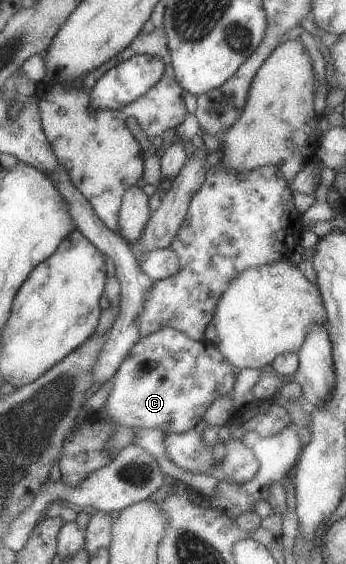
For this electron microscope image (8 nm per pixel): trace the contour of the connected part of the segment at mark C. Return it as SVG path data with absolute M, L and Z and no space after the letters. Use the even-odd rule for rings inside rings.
M164 327L142 337L117 368L113 388L101 411L104 415L103 420L129 429L158 429L167 436L187 433L196 428L195 425L204 417L208 405L223 394L233 393L236 381L233 366L214 342L206 339L197 341L174 327Z

